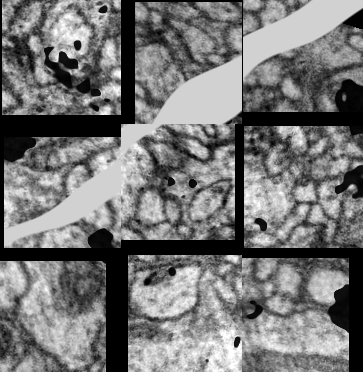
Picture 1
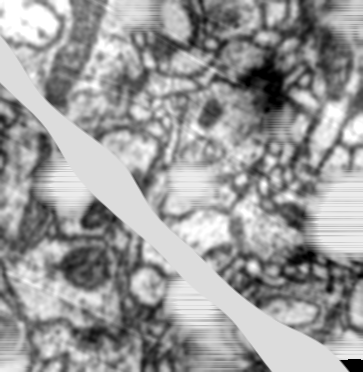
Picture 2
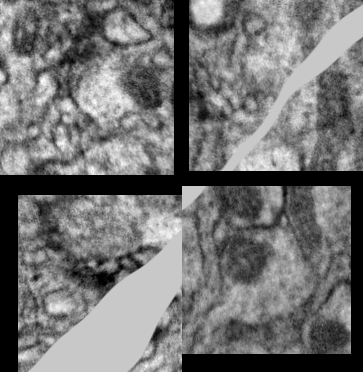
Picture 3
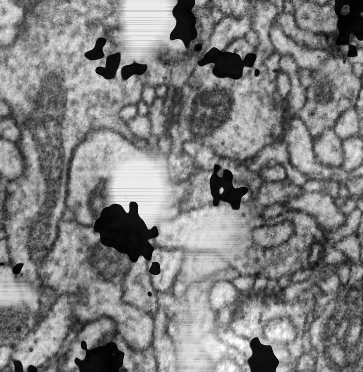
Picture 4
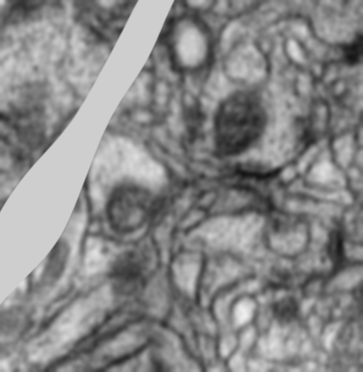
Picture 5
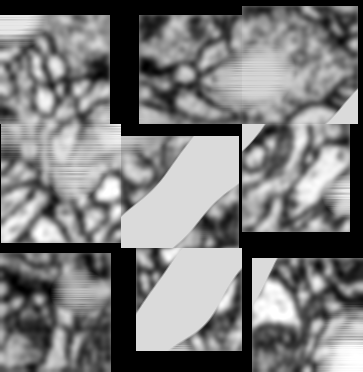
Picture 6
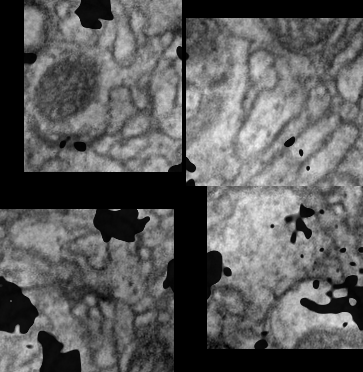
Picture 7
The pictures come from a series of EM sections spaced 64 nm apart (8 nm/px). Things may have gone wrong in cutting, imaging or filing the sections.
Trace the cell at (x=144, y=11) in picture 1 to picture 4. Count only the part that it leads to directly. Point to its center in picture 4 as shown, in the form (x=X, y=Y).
(x=330, y=285)

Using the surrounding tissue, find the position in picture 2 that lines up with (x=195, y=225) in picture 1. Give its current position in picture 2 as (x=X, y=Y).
(x=174, y=154)

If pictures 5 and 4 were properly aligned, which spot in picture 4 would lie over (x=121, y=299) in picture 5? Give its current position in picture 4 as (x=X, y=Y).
(x=100, y=286)

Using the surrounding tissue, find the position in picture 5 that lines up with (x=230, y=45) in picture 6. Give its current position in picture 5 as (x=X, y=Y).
(x=333, y=144)

